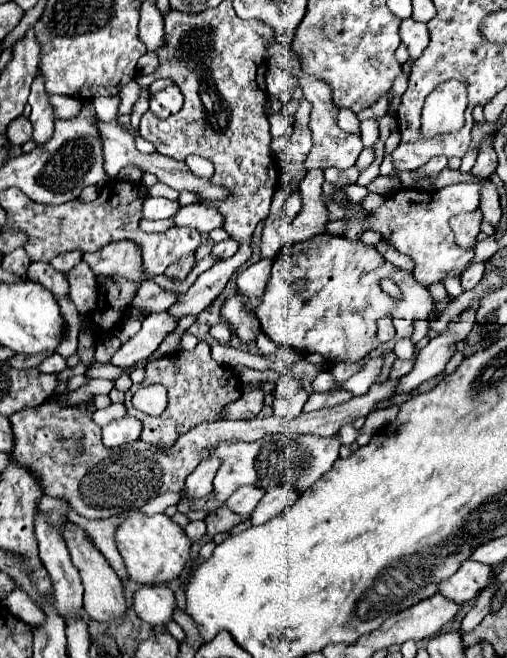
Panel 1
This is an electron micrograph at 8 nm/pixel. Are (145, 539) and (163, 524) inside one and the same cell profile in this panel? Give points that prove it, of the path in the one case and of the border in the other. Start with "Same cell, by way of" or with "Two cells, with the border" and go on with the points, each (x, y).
Same cell, by way of (152, 525)

